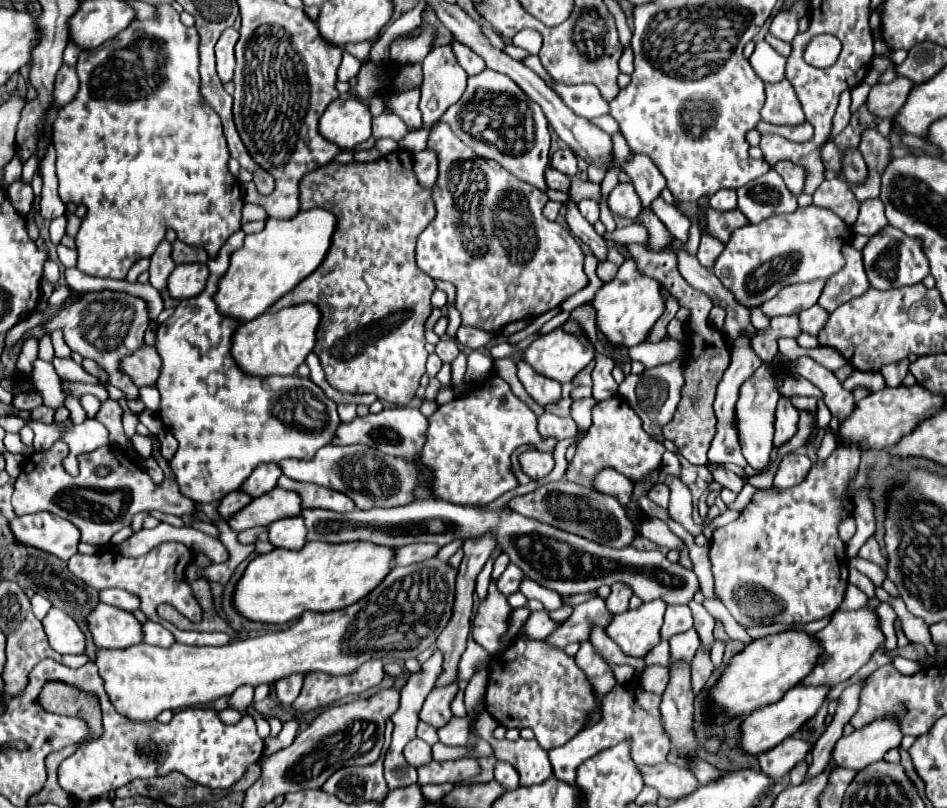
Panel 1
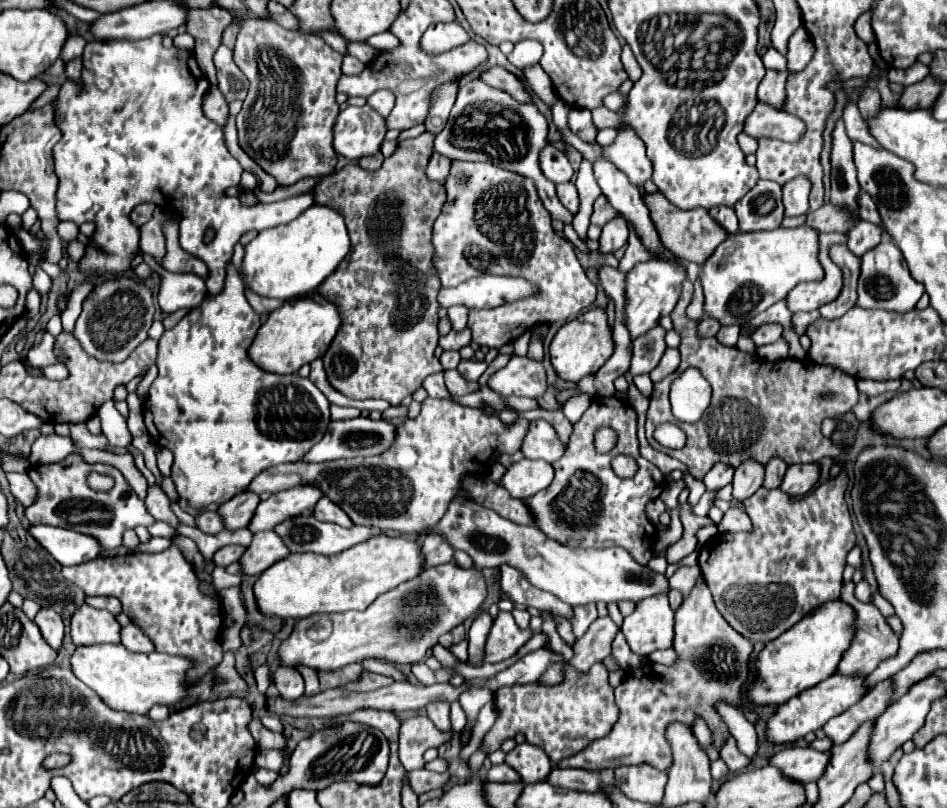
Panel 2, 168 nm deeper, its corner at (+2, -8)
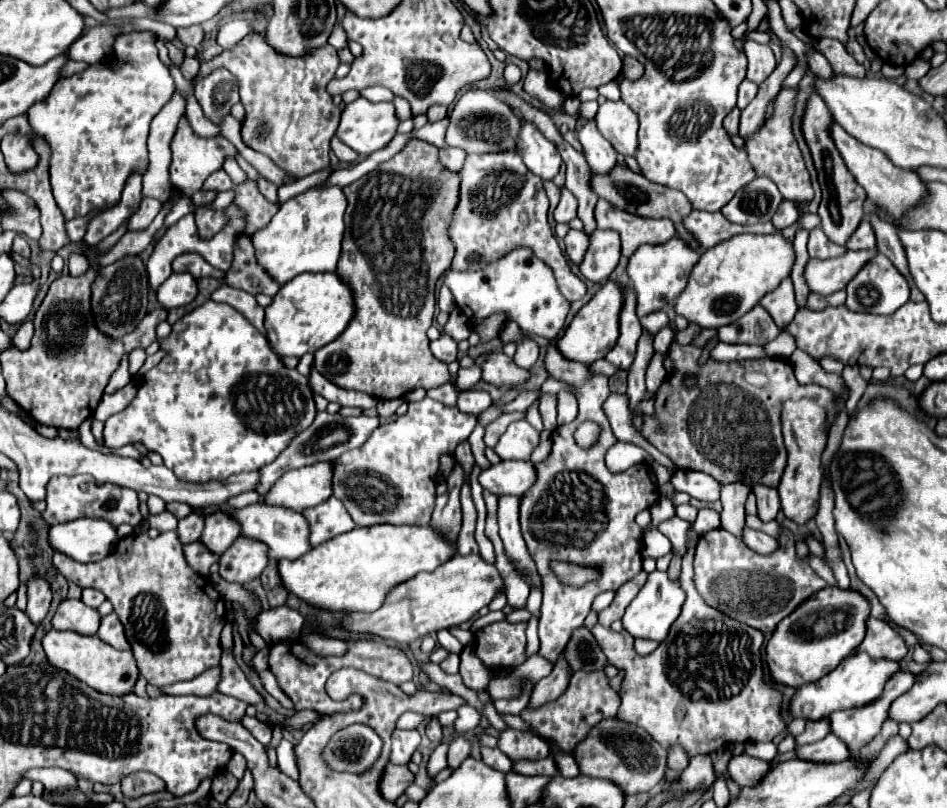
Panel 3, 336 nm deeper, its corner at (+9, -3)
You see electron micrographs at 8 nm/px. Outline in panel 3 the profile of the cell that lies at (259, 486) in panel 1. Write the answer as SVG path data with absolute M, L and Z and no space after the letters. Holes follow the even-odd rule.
M213 514L205 520L205 528L201 534L201 542L209 552L221 556L235 540L239 538L239 524L231 520L231 516L223 514Z

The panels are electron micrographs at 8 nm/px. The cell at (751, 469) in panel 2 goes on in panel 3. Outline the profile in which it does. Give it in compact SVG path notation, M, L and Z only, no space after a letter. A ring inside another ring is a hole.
M725 484L721 488L721 528L731 532L737 538L743 538L743 528L745 528L745 500L747 494L751 492L749 486L745 484Z

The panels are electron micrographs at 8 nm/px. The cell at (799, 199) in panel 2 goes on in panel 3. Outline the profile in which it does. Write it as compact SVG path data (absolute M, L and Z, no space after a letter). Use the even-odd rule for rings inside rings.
M783 200L781 208L777 210L777 214L773 216L773 226L777 232L781 232L783 228L795 224L799 218L799 210L797 210L797 202L791 202L791 200Z

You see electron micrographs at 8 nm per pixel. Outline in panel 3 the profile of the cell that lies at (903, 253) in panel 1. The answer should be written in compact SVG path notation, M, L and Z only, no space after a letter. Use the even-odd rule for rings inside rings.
M875 254L875 258L859 270L859 274L847 284L847 302L845 306L853 312L865 312L865 314L893 314L909 300L909 284L907 280L897 272L897 268L891 264L891 260L883 254Z

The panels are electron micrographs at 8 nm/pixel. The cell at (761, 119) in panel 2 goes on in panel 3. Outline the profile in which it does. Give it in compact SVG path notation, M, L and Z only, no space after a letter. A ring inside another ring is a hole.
M743 80L741 82L741 88L739 88L739 96L737 96L737 106L743 110L753 98L755 98L755 94L757 94L757 84L753 84L751 80Z

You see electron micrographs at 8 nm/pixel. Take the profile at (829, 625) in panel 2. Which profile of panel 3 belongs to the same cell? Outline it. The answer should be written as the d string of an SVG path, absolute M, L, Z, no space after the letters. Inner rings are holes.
M827 586L821 592L815 592L813 596L809 596L809 600L801 604L801 608L795 608L793 614L781 620L781 624L777 626L777 630L773 632L767 644L767 664L773 680L799 688L803 684L817 682L819 678L829 674L833 668L837 668L837 664L841 664L845 656L849 656L859 648L861 640L865 638L865 620L869 618L869 612L871 612L869 600L861 592L851 588L843 590L837 586Z

